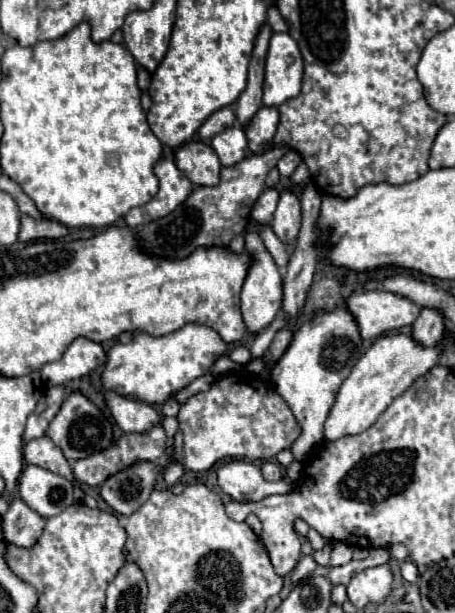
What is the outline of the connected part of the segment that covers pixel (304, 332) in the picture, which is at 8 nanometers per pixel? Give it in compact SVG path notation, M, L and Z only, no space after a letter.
M340 303L332 311L318 313L314 319L302 323L294 331L284 357L280 357L280 361L276 361L276 365L272 367L270 379L302 427L302 435L292 445L292 455L296 461L306 459L324 441L324 421L330 413L330 407L334 405L342 381L348 377L360 355L362 337L356 319L348 311L346 303Z

